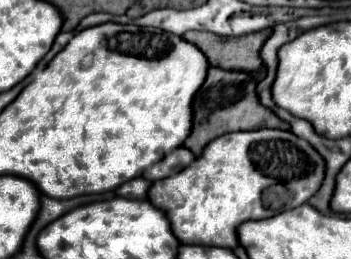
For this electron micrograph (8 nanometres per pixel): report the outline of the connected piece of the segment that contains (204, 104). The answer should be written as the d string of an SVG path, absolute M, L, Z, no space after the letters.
M208 68L206 80L194 96L192 102L192 130L184 140L184 148L188 148L194 156L198 156L212 138L218 138L226 132L236 130L260 130L260 128L280 128L288 130L288 124L276 118L268 108L262 108L256 98L256 82L246 72L228 72L220 68Z

